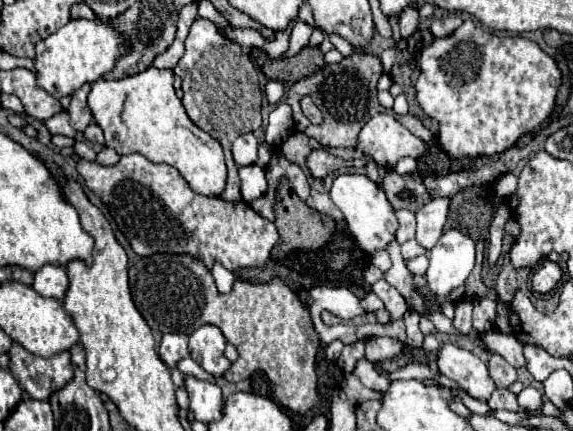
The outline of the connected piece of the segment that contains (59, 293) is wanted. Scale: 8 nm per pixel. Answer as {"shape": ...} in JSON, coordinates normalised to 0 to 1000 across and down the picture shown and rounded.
{"shape":[[[79,615],[61,633],[58,671],[75,684],[75,689],[92,689],[110,698],[117,671],[120,671],[120,643],[113,619],[96,619],[96,615]]]}

